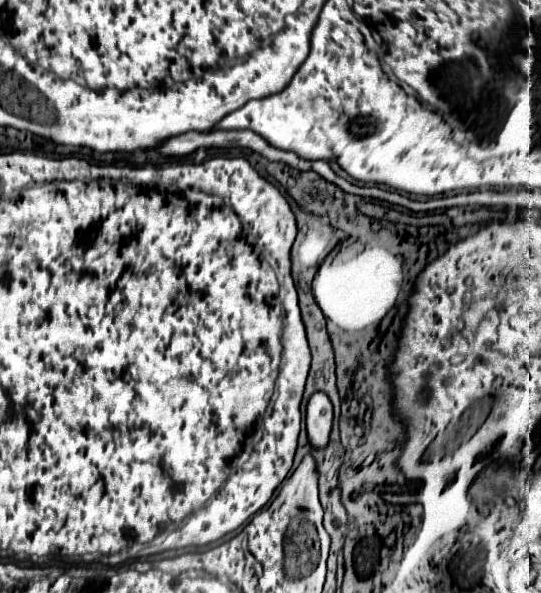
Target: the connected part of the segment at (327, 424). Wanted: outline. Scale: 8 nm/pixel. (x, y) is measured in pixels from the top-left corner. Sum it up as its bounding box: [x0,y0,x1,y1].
[307,393,333,449]

